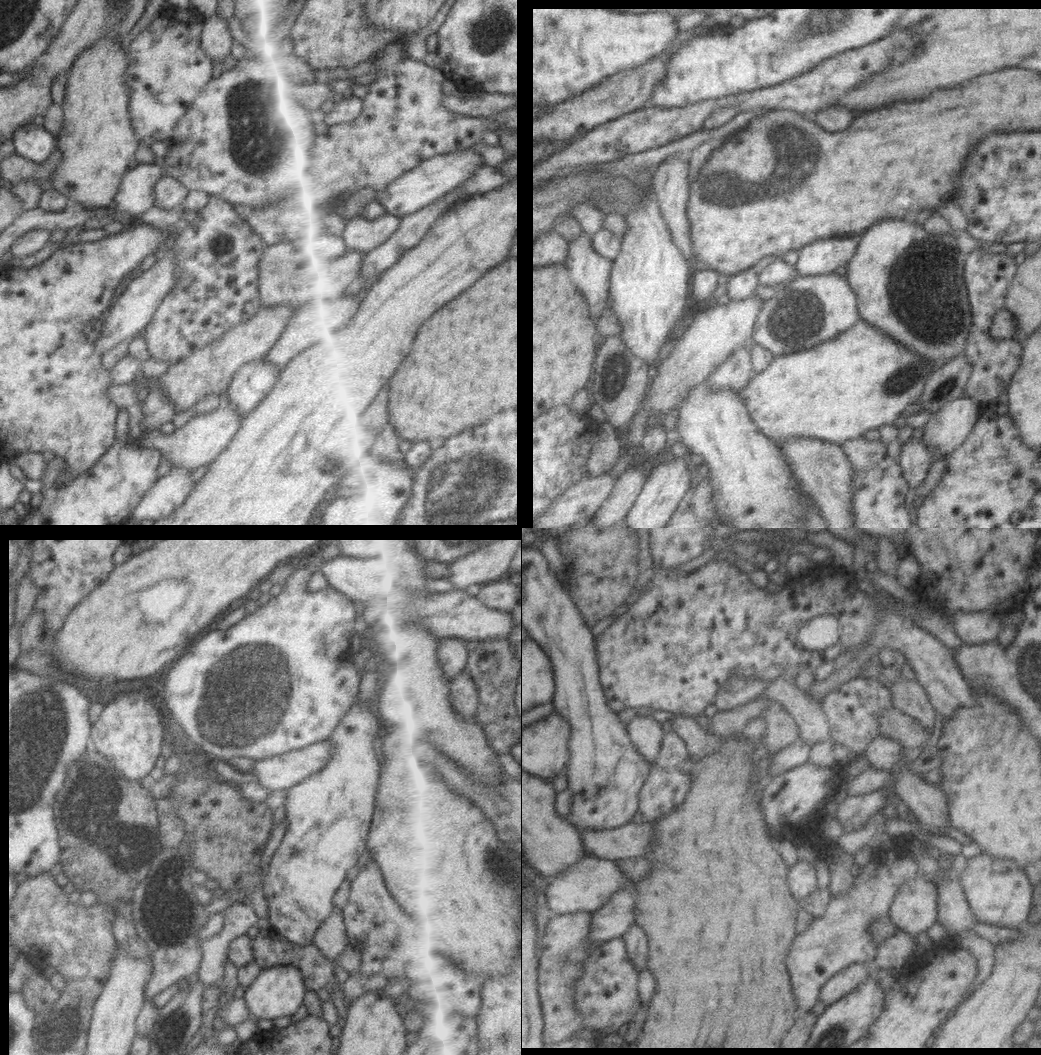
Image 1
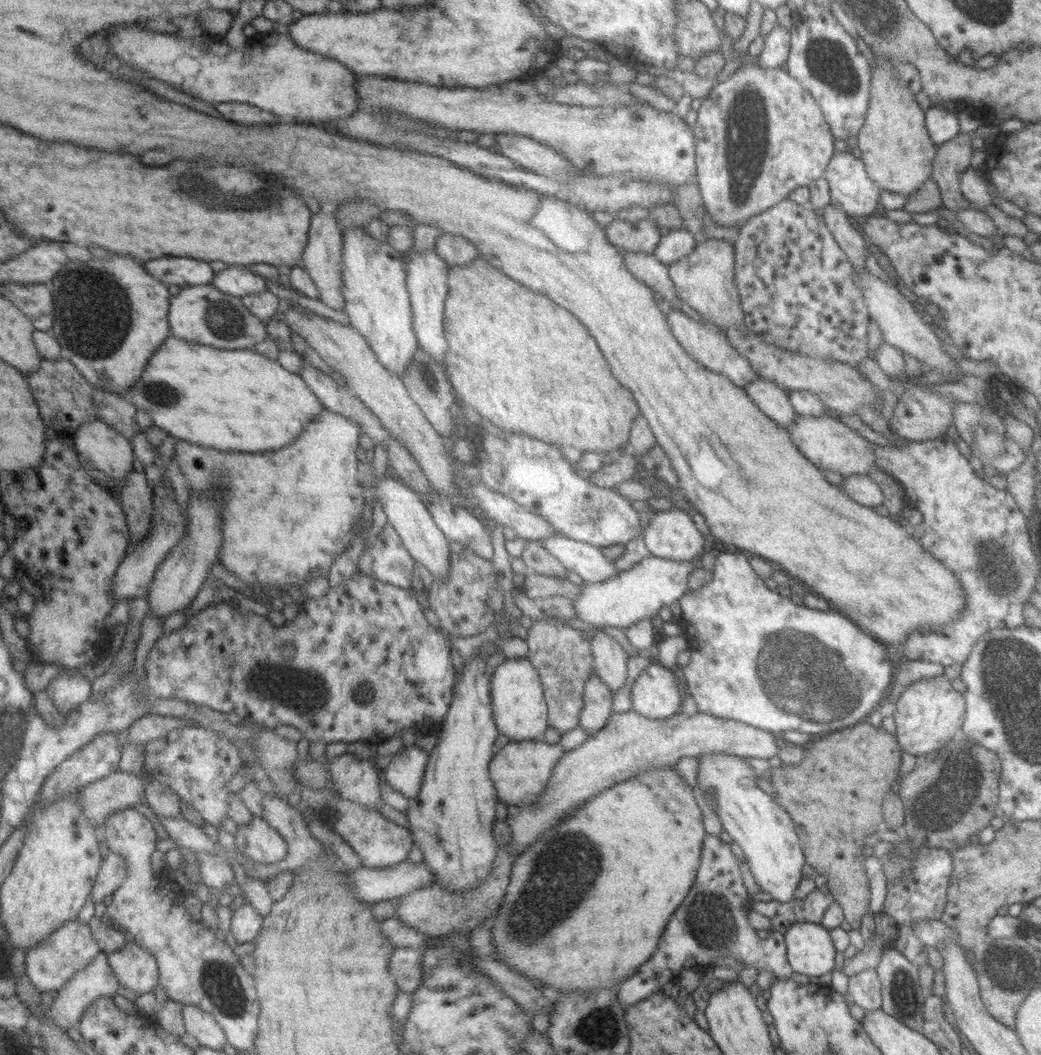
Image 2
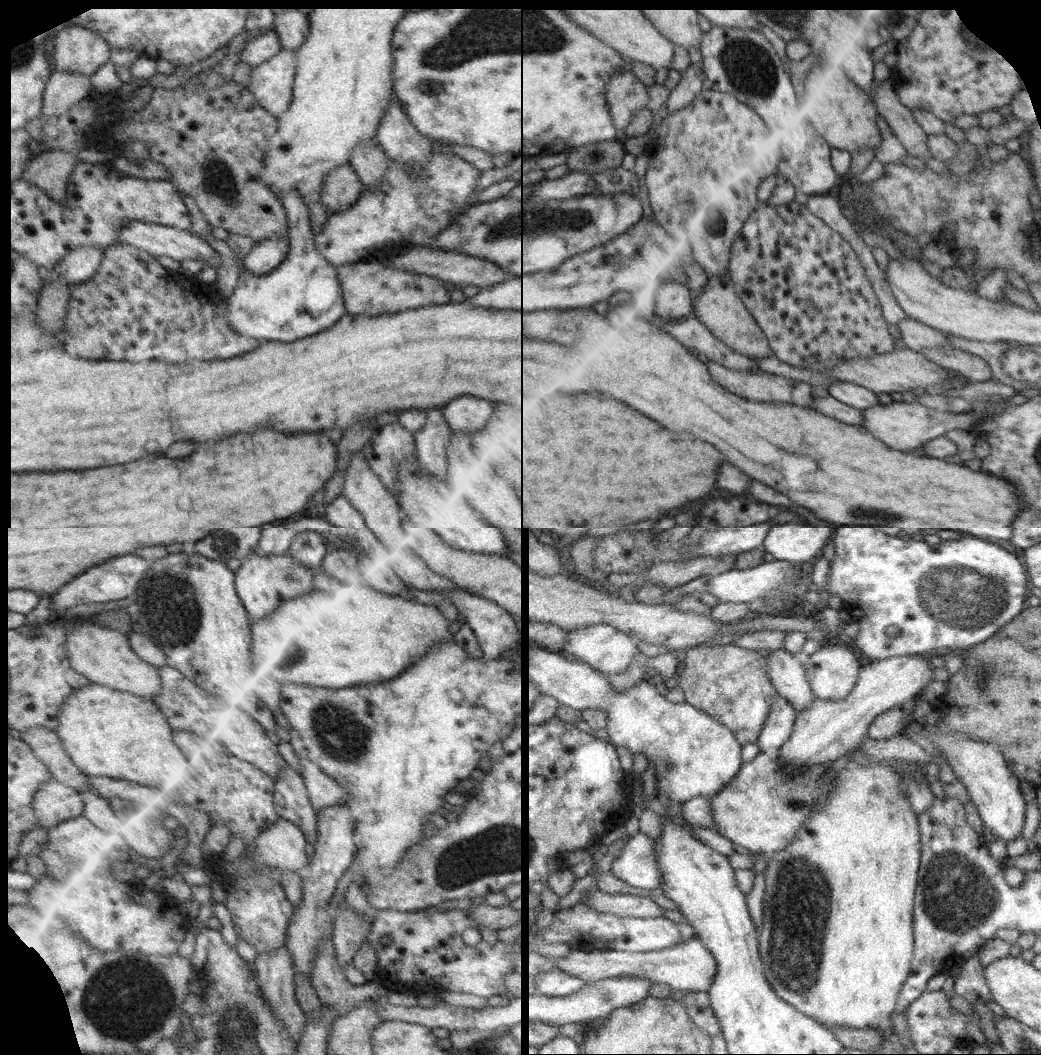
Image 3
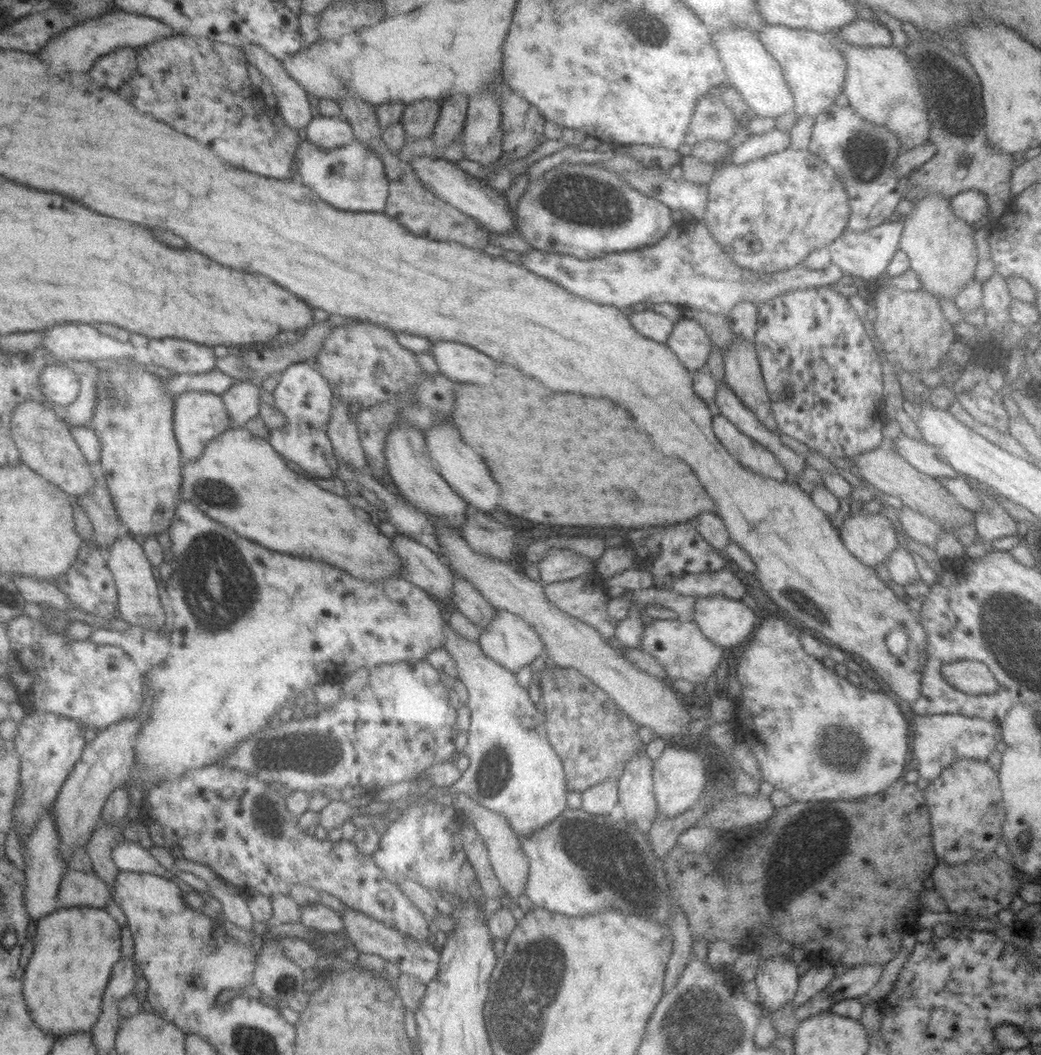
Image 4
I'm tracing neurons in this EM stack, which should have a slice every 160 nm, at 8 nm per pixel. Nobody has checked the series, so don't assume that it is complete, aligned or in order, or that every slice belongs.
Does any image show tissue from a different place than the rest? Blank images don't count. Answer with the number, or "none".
none

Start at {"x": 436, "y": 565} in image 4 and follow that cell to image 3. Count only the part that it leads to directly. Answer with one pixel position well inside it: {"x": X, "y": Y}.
{"x": 495, "y": 632}

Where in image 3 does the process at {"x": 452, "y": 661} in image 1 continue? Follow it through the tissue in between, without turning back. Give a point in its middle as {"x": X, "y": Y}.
{"x": 787, "y": 672}

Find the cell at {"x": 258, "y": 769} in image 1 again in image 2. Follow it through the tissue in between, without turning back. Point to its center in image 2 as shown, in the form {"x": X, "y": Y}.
{"x": 630, "y": 743}

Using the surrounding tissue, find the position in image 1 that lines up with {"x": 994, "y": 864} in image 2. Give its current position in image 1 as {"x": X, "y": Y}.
{"x": 67, "y": 921}

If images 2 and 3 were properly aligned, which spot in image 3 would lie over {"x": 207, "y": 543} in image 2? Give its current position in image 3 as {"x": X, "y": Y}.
{"x": 357, "y": 776}

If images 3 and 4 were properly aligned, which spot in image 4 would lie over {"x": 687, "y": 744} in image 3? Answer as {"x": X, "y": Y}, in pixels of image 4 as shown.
{"x": 522, "y": 761}

